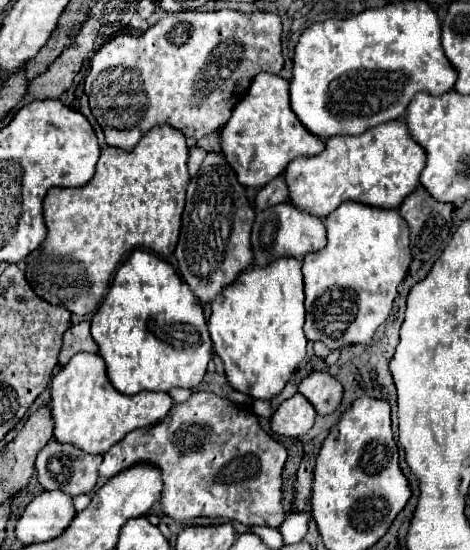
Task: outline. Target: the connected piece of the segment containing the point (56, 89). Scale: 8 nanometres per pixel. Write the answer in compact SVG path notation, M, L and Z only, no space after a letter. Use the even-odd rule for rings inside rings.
M90 16L80 32L76 34L74 38L74 44L68 46L60 58L56 58L48 70L40 76L36 76L30 86L28 86L28 94L24 96L24 100L18 104L18 108L22 104L28 104L32 100L46 100L46 98L58 98L60 94L64 94L70 86L72 86L72 80L74 76L78 74L80 66L82 66L82 60L88 56L88 52L94 48L94 40L98 36L98 30L100 30L100 22Z

